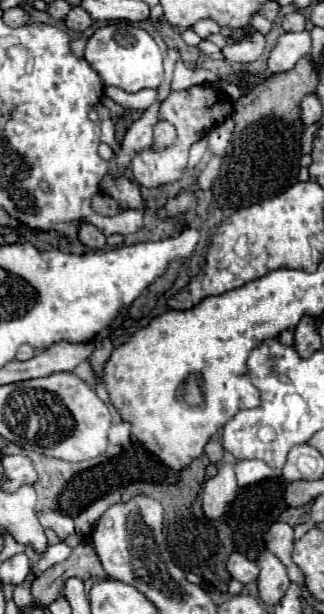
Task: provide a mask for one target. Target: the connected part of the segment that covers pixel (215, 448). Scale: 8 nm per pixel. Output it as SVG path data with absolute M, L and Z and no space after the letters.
M210 440L210 442L208 442L208 446L206 446L206 454L208 454L208 458L210 458L210 462L212 462L212 464L218 464L218 462L222 460L224 448L222 448L222 444L220 444L220 442Z

